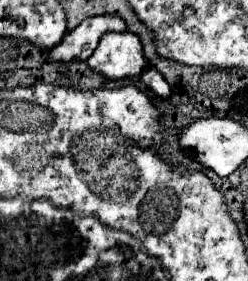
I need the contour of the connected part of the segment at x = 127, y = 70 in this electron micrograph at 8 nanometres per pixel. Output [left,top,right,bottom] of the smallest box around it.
[87,32,145,80]

